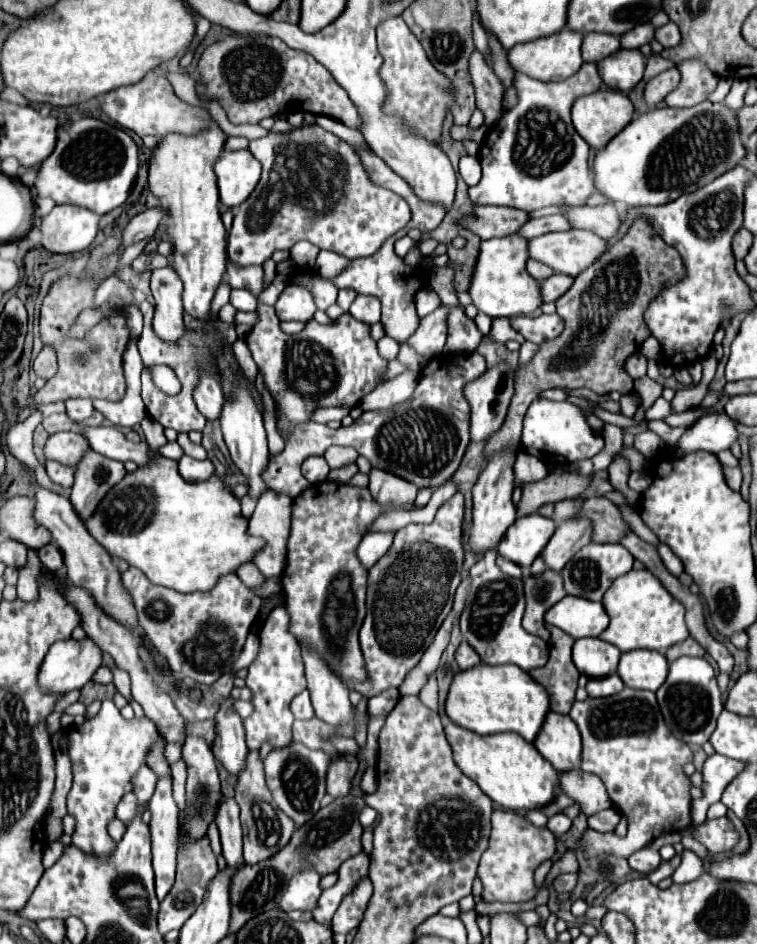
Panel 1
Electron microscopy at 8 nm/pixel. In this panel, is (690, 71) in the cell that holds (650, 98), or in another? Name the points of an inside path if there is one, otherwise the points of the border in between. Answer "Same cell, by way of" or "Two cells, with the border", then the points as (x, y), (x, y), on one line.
Two cells, with the border (664, 102), (665, 98), (670, 93), (673, 93), (673, 90), (676, 90), (677, 86), (681, 83), (681, 73), (676, 67)

